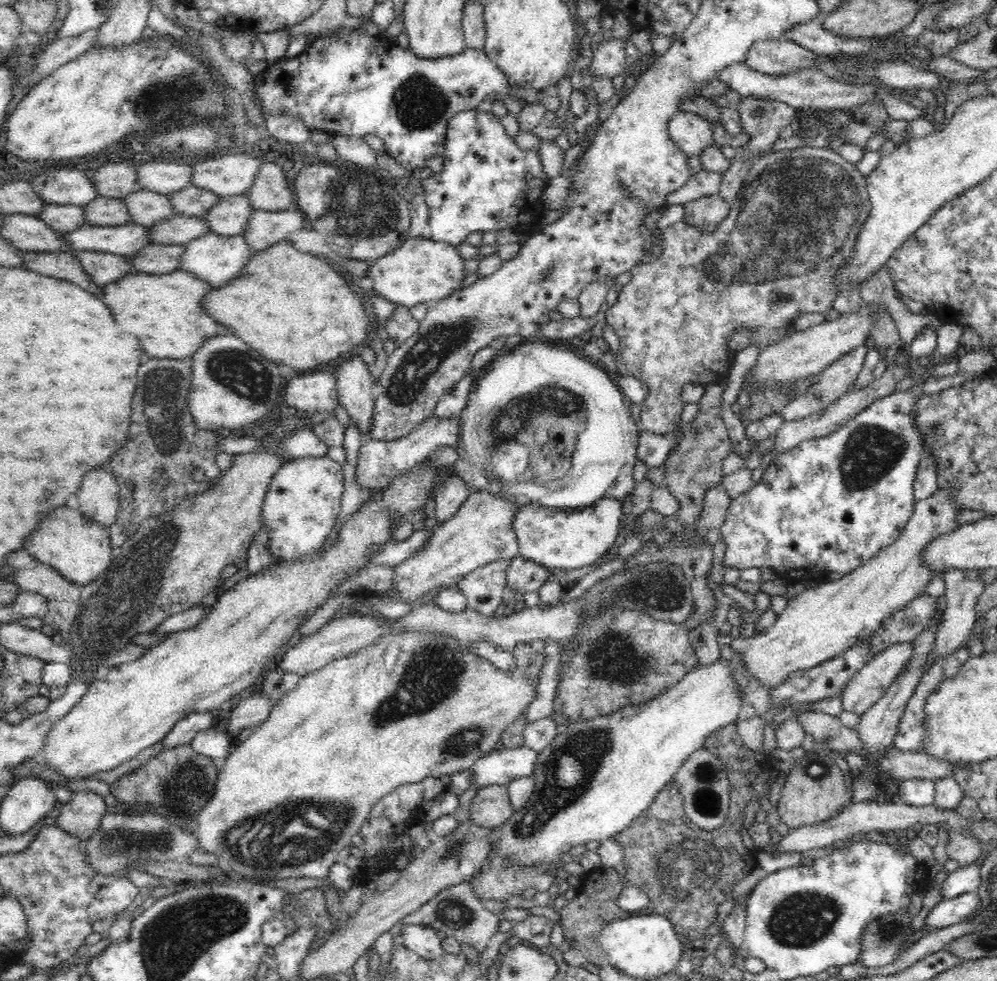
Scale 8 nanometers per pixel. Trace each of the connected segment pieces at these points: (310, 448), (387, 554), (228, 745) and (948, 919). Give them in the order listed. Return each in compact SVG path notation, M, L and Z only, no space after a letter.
M302 427L286 437L277 449L284 458L299 459L307 456L324 457L330 448L313 432L312 428Z
M426 527L421 531L414 531L403 541L390 539L383 545L376 547L370 554L371 564L380 566L394 566L404 562L412 556L422 545L427 543L427 538L431 537L431 529Z
M214 726L197 732L189 746L200 755L208 756L210 760L222 758L226 760L232 752L235 740L227 733L218 732Z
M975 892L960 894L952 899L942 899L926 916L929 932L971 919L980 908Z

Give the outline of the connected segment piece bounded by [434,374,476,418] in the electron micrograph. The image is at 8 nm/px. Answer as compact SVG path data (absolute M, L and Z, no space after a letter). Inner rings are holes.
M466 375L461 378L451 389L448 389L438 401L434 416L437 418L460 418L466 408L474 376Z

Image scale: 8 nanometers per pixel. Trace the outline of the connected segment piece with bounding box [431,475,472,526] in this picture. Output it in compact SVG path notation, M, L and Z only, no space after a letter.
M450 475L445 478L445 481L437 488L437 492L435 494L435 520L437 520L436 524L432 524L431 526L437 525L439 522L448 520L455 512L458 512L458 508L461 507L461 502L465 501L470 492L472 490L468 486L468 484L458 475Z

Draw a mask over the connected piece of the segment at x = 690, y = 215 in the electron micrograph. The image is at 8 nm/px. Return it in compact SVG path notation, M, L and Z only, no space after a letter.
M718 194L698 198L683 206L683 221L693 227L702 227L707 224L718 225L728 218L731 210L731 204L724 201Z

